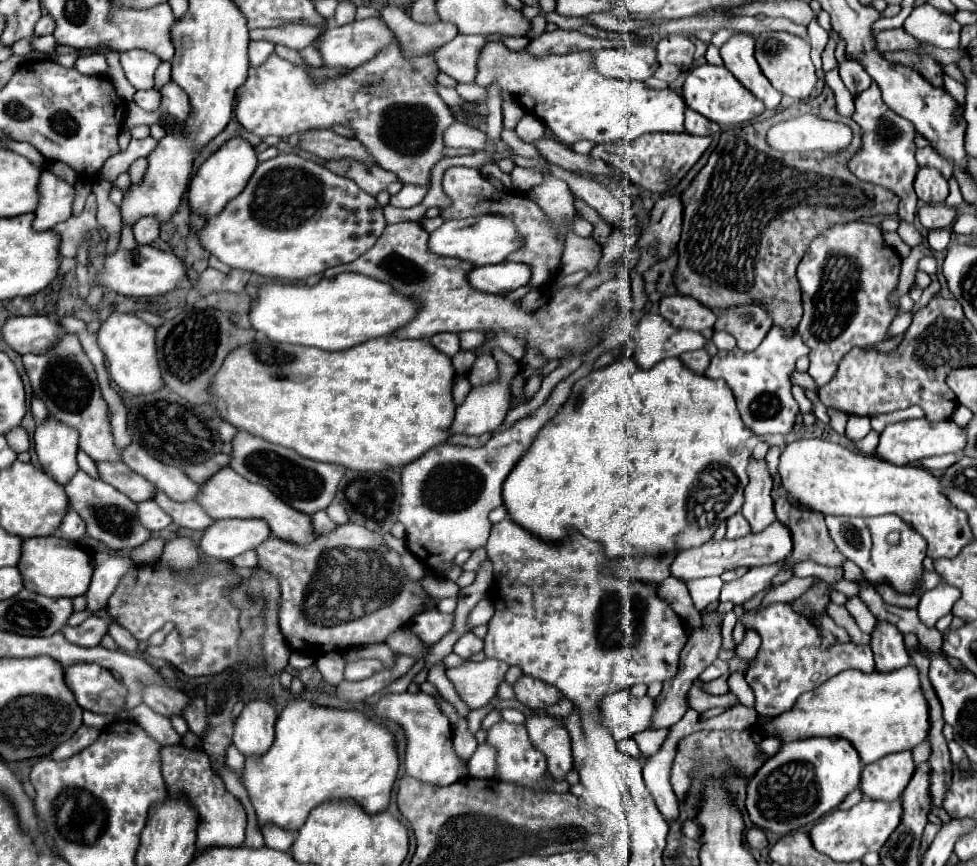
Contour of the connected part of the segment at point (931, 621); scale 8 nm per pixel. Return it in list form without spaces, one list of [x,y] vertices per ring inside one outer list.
[[[939,584],[935,590],[927,590],[923,596],[921,596],[921,602],[917,606],[917,612],[919,612],[919,618],[921,622],[925,622],[927,626],[935,626],[935,622],[949,614],[955,600],[961,598],[957,588],[949,586],[949,584]]]

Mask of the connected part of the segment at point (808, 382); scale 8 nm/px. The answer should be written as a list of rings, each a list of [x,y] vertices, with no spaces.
[[[795,370],[795,374],[793,374],[793,384],[799,384],[799,386],[803,386],[803,388],[807,388],[807,390],[815,390],[815,388],[817,388],[815,380],[813,380],[807,372],[797,372],[797,370]]]

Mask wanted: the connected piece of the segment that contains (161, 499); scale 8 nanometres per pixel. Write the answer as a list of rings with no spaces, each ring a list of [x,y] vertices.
[[[157,492],[153,500],[157,500],[157,504],[173,518],[177,526],[183,526],[189,530],[205,530],[213,524],[213,518],[197,502],[179,504],[175,500],[169,500],[163,492]]]

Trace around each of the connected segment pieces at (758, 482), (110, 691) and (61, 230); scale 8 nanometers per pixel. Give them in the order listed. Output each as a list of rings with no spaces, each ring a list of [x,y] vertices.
[[[749,462],[747,468],[749,486],[745,488],[745,502],[741,514],[751,526],[751,532],[763,532],[773,520],[773,500],[771,500],[771,478],[767,474],[765,462]]]
[[[71,664],[65,668],[65,684],[69,690],[73,690],[75,694],[75,700],[77,704],[83,708],[83,710],[89,710],[89,712],[95,712],[95,714],[117,714],[125,702],[125,688],[119,680],[115,680],[115,676],[97,666],[97,664]]]
[[[91,192],[87,196],[85,210],[79,216],[71,216],[69,220],[65,220],[53,228],[61,236],[59,256],[75,258],[75,250],[83,242],[83,236],[89,236],[89,232],[97,230],[97,226],[99,226],[95,220],[95,212],[97,212],[97,200],[95,200],[95,194]]]

